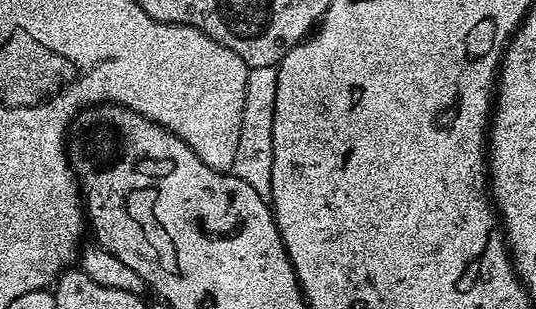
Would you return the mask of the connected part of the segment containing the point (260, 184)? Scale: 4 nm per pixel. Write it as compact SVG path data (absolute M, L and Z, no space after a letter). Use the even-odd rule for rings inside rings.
M254 66L247 80L238 147L232 161L232 173L245 181L263 199L270 199L271 173L274 163L274 112L278 72L274 66Z

